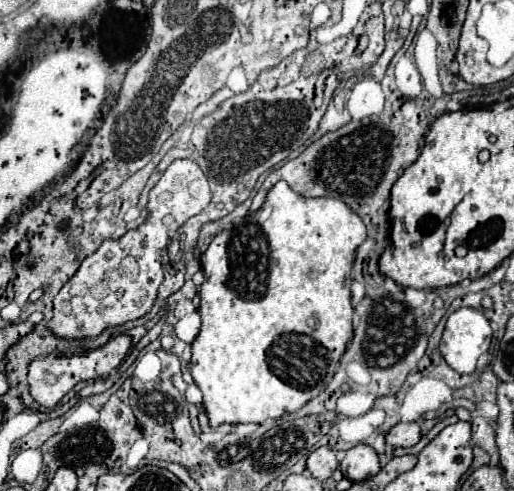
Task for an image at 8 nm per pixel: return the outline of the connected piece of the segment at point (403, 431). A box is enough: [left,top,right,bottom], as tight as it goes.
[385,422,419,446]

